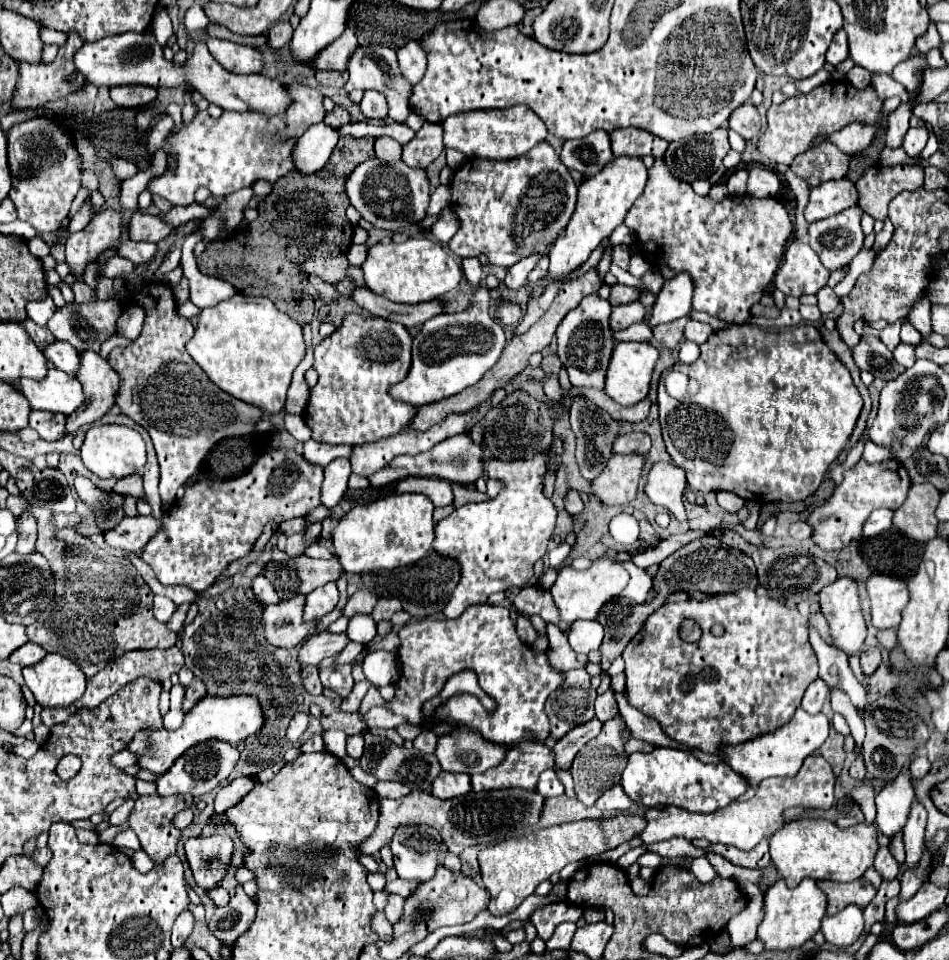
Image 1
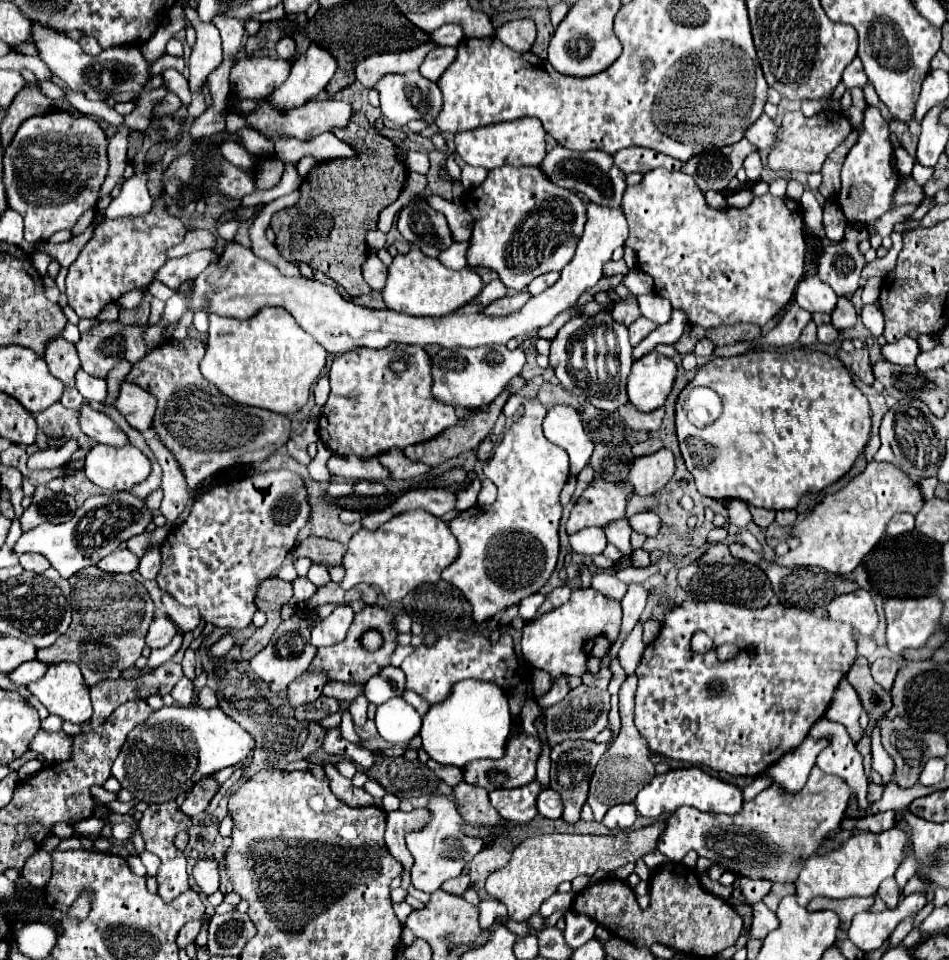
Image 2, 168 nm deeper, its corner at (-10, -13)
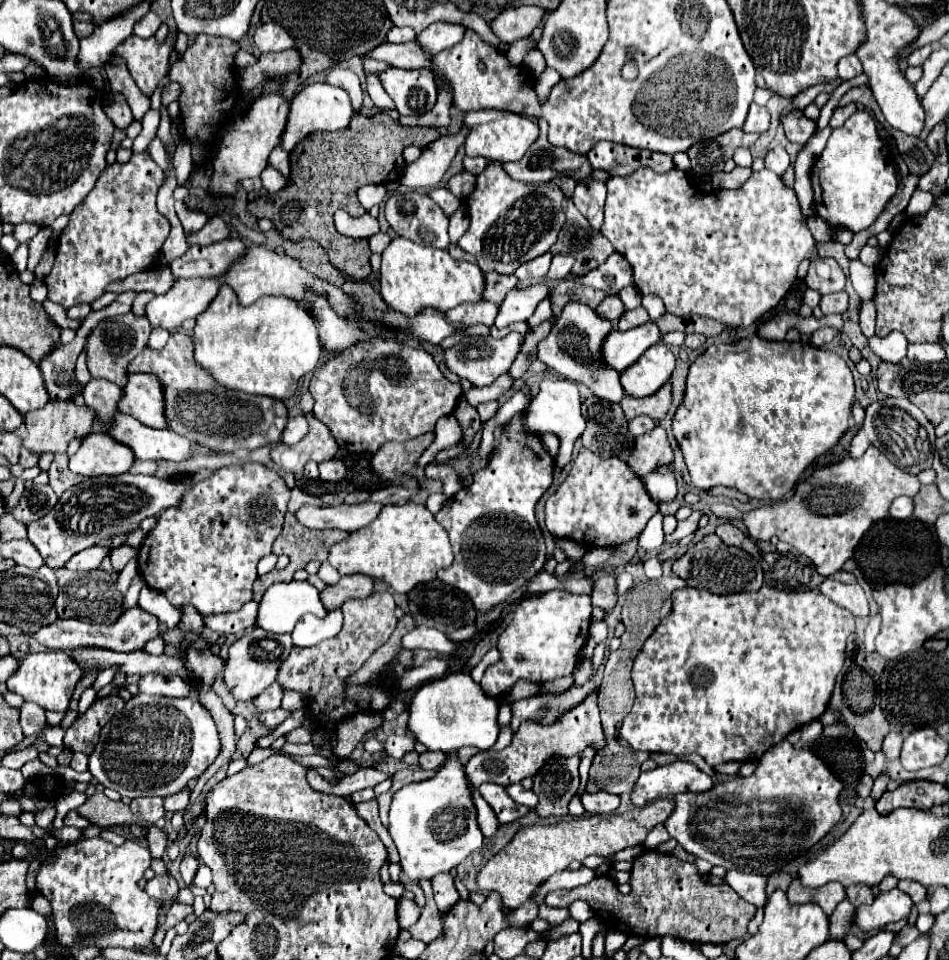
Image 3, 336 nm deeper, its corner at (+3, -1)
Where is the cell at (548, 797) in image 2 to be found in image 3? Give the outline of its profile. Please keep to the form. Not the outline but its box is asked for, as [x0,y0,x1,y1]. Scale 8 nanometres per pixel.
[507,782,537,808]

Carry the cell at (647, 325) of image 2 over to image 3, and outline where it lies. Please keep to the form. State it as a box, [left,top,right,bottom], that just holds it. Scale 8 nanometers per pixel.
[617,306,649,330]

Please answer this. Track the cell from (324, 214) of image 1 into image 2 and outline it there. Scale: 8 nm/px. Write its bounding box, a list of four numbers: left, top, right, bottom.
[270,112,408,296]

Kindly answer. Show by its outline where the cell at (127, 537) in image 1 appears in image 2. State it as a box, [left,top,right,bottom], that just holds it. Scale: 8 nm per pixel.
[96,548,138,574]

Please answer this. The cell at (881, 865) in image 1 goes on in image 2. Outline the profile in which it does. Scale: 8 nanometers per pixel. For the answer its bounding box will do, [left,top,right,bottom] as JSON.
[876,878,900,908]

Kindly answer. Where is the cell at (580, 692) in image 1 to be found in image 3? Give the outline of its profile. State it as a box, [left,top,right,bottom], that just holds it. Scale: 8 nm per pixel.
[511,658,599,732]

